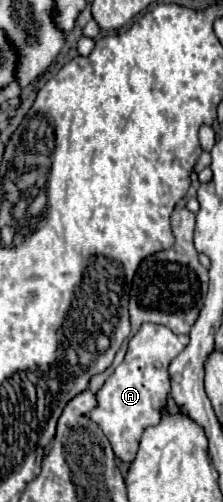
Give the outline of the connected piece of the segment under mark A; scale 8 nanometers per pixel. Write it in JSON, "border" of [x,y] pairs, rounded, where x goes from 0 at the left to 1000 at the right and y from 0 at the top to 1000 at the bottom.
{"border":[[[646,645],[574,685],[556,721],[511,737],[475,765],[439,777],[439,809],[395,825],[457,861],[484,869],[511,904],[565,920],[592,920],[619,896],[637,857],[700,845],[744,821],[744,789],[762,785],[753,725],[843,689],[843,669],[780,665],[744,649]]]}

